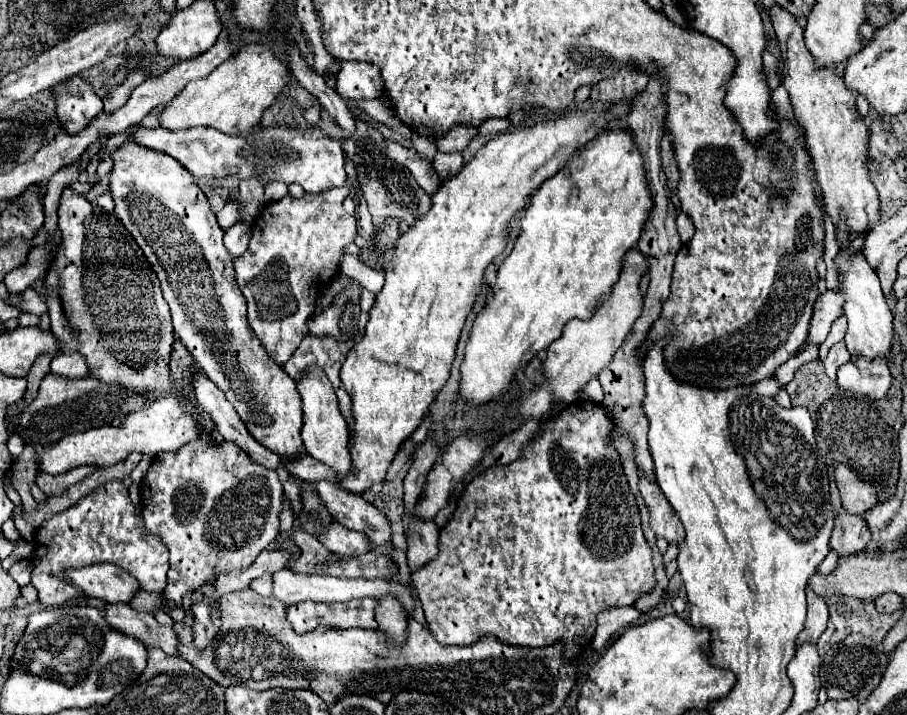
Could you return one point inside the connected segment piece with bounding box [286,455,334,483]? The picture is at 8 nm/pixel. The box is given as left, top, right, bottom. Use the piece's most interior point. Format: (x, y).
(308, 467)

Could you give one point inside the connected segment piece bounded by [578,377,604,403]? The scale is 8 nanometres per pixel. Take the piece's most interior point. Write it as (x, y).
(594, 392)

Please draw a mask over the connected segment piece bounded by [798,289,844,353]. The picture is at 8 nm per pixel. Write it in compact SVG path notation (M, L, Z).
M826 291L822 293L816 303L814 303L814 313L810 319L810 339L806 339L806 343L798 349L798 353L802 349L806 349L808 345L820 345L824 343L824 339L828 337L830 325L832 321L844 311L844 299L842 299L842 291Z

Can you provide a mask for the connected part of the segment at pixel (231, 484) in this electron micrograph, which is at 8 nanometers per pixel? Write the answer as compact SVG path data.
M192 441L178 451L166 451L158 455L140 483L140 495L144 503L142 517L148 531L162 537L170 549L170 571L164 595L180 605L184 593L200 589L208 577L250 567L258 553L266 549L278 535L282 483L276 471L254 463L246 451L230 441L222 441L218 445Z

